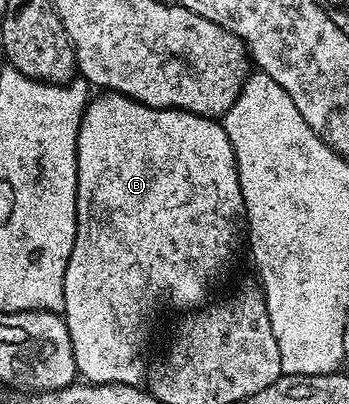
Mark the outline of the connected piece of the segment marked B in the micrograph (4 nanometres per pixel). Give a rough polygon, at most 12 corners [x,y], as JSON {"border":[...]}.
{"border":[[90,98],[63,318],[141,387],[245,202],[216,118]]}

